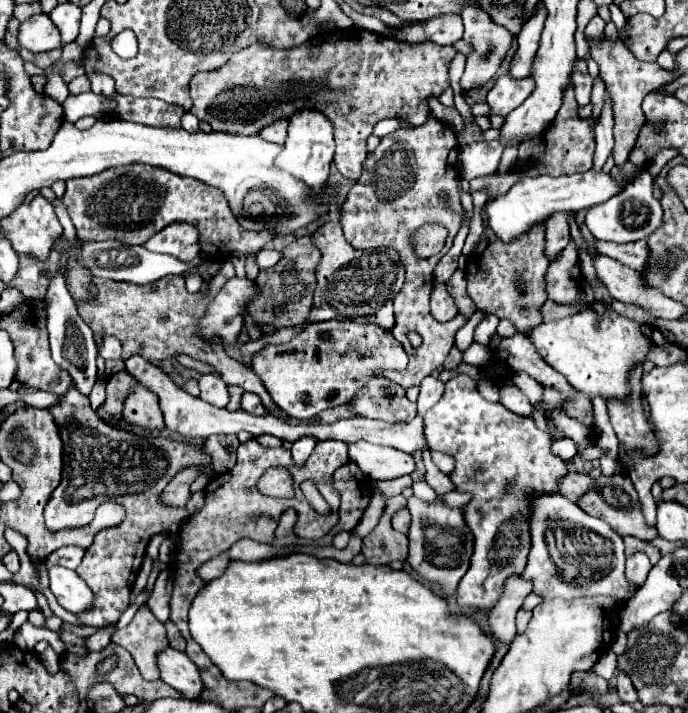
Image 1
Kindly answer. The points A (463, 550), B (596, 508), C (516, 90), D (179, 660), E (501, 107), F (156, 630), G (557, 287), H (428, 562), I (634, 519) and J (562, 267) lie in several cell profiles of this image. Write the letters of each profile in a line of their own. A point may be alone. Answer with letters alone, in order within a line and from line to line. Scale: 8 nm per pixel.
A H
B I
C E
D
F
G J

